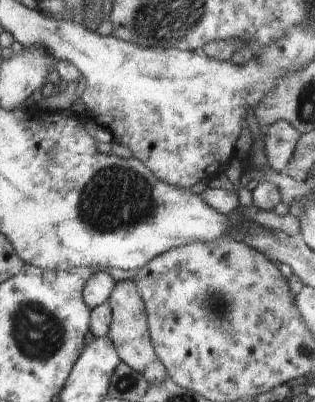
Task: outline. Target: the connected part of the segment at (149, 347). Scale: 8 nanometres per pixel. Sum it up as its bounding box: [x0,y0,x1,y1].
[107,279,167,383]

